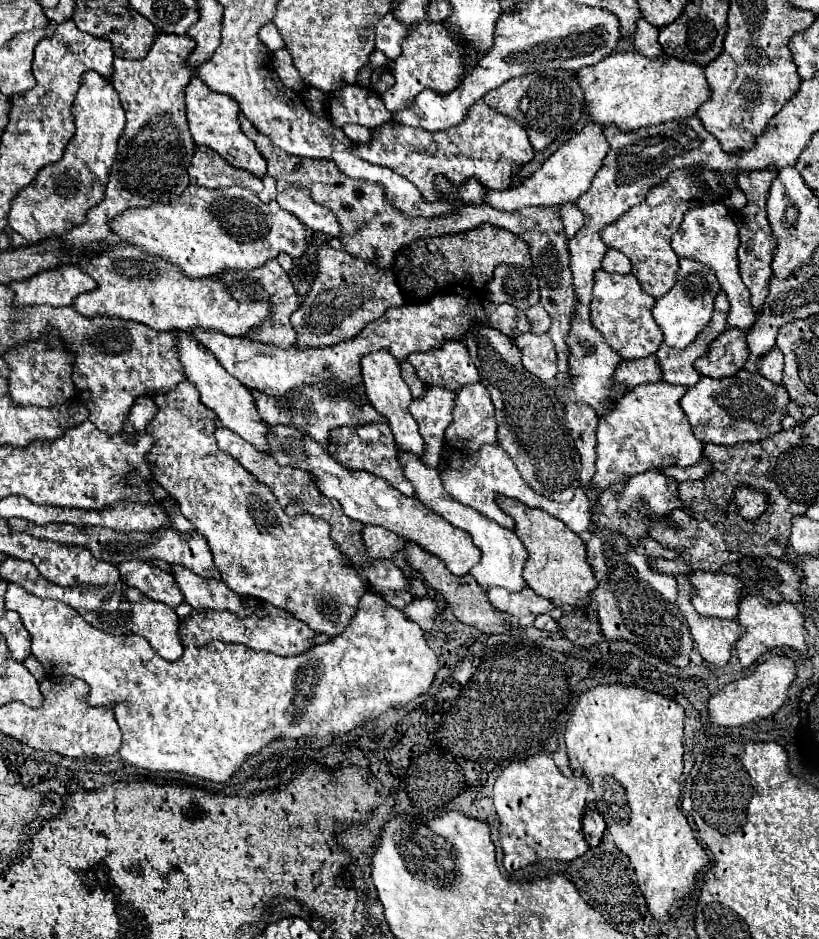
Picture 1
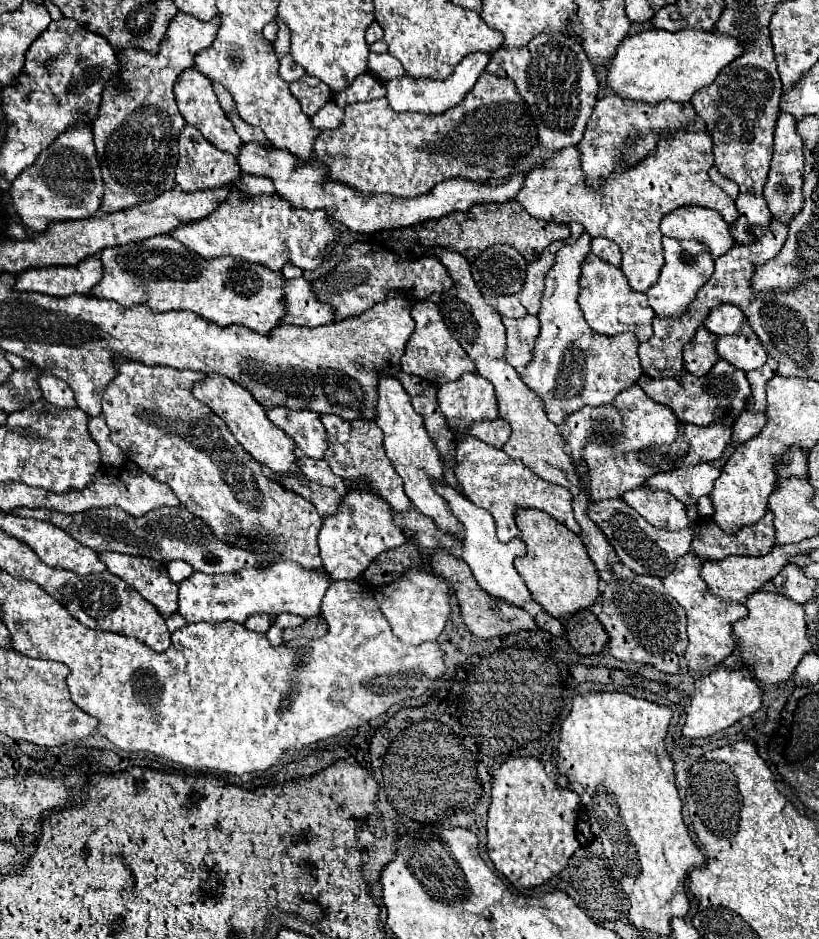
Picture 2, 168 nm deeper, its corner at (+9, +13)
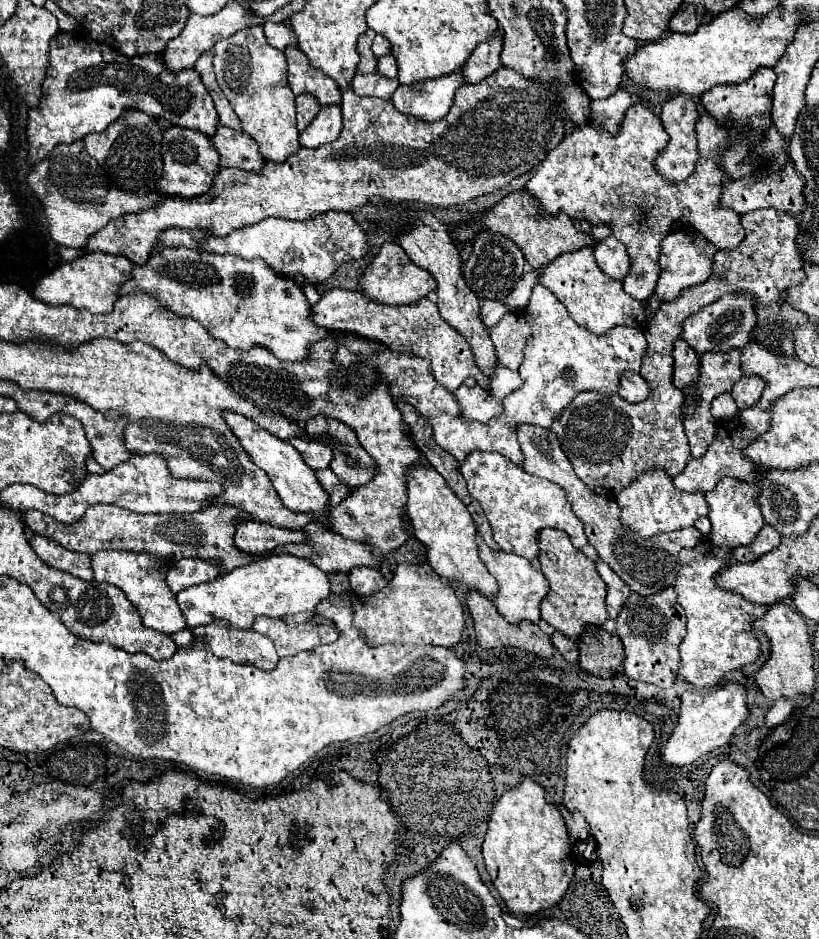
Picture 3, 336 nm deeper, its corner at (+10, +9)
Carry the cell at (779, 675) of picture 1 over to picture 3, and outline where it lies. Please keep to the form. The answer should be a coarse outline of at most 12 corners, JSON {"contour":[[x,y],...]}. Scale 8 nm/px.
{"contour":[[738,683],[684,691],[666,767],[726,745],[748,717]]}

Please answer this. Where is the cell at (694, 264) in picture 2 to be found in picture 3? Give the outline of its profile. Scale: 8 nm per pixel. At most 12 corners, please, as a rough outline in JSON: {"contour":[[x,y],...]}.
{"contour":[[694,229],[668,233],[656,295],[672,301],[712,273],[718,249]]}

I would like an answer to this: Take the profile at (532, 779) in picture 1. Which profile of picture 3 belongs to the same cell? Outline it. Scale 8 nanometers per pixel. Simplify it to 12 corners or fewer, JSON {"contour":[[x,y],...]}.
{"contour":[[526,777],[482,843],[510,915],[554,907],[574,877],[564,817]]}

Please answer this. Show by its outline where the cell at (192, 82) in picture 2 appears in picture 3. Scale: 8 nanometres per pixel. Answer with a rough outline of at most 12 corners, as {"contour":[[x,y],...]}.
{"contour":[[76,29],[28,113],[32,165],[138,109],[214,135],[198,71]]}

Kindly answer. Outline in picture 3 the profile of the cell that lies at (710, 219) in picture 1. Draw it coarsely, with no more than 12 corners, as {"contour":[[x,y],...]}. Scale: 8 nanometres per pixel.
{"contour":[[727,294],[686,317],[680,339],[698,355],[742,349],[753,297]]}

